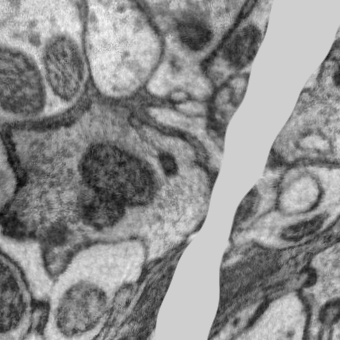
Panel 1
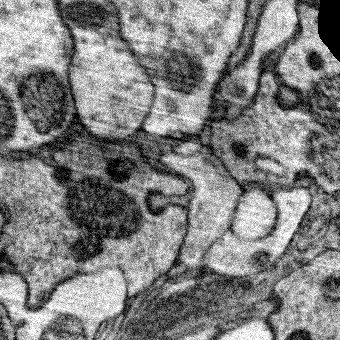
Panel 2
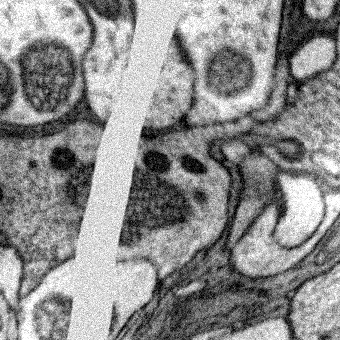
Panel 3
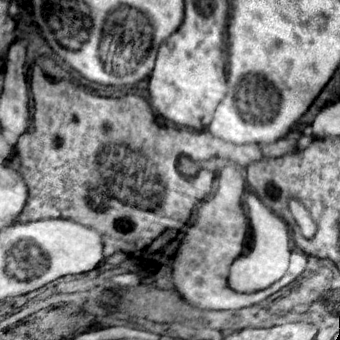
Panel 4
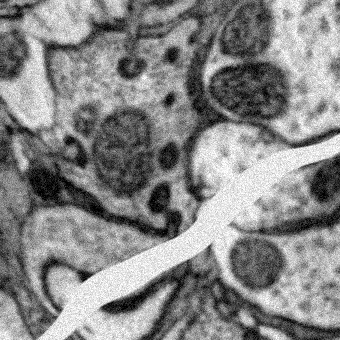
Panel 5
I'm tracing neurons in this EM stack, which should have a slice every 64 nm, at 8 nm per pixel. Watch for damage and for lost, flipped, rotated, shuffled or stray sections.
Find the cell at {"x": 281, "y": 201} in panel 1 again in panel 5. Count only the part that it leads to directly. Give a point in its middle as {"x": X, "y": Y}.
{"x": 98, "y": 325}

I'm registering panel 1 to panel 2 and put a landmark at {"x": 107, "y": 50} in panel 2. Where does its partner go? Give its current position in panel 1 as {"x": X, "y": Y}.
{"x": 115, "y": 9}

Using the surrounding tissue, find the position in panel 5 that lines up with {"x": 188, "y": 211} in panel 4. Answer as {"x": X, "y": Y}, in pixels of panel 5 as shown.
{"x": 121, "y": 218}

